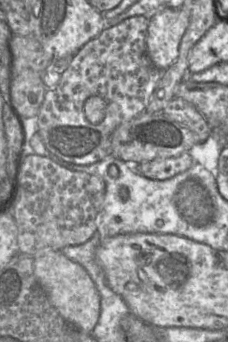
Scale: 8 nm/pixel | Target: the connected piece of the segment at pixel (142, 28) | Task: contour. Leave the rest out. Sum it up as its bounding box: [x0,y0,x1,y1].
[32,16,163,165]

